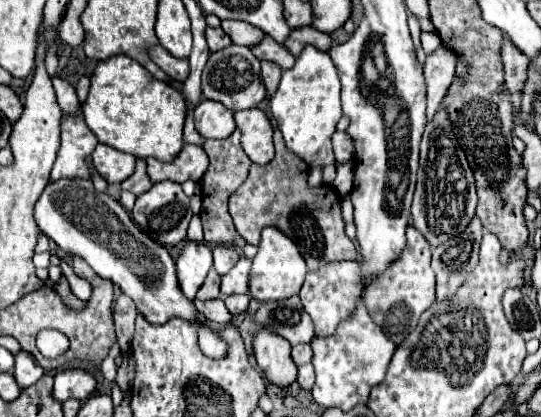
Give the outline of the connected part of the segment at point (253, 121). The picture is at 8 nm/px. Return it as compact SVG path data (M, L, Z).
M260 108L234 112L236 126L242 132L242 148L254 164L268 164L274 158L272 124Z

